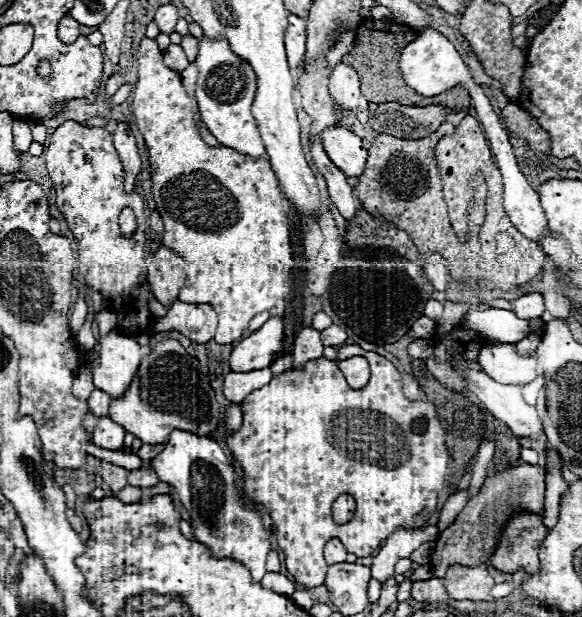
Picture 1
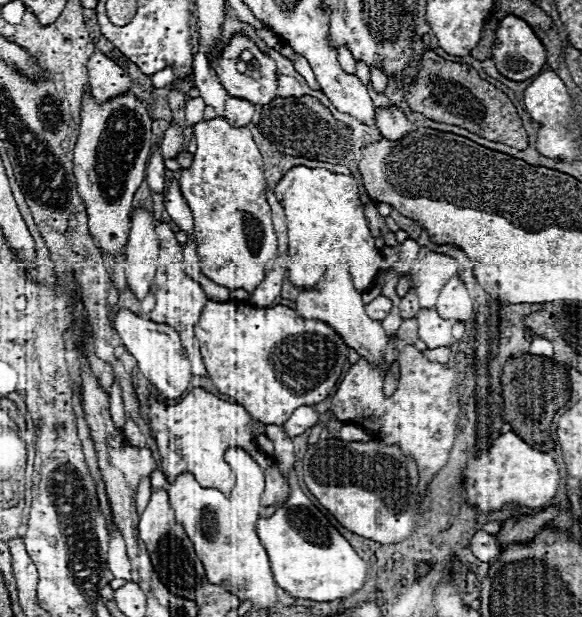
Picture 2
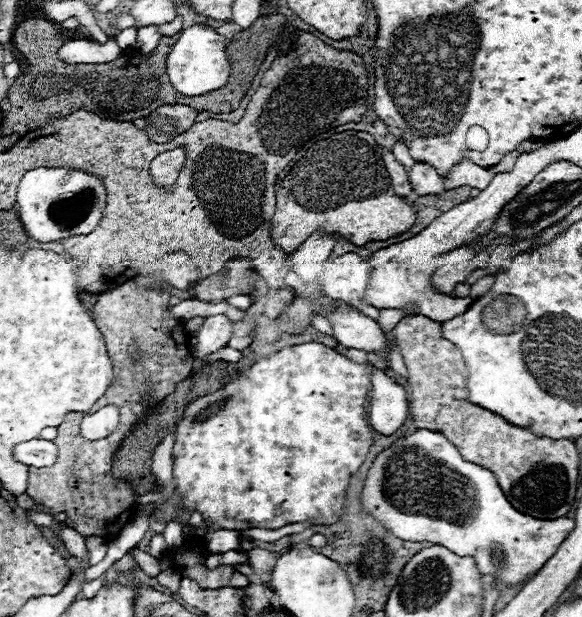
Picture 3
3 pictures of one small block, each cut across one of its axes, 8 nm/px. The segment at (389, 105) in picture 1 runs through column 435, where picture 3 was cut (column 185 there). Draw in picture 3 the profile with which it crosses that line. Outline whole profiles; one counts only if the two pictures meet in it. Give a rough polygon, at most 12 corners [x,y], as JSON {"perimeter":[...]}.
{"perimeter":[[164,104],[146,118],[146,132],[164,144],[192,128],[198,110]]}

